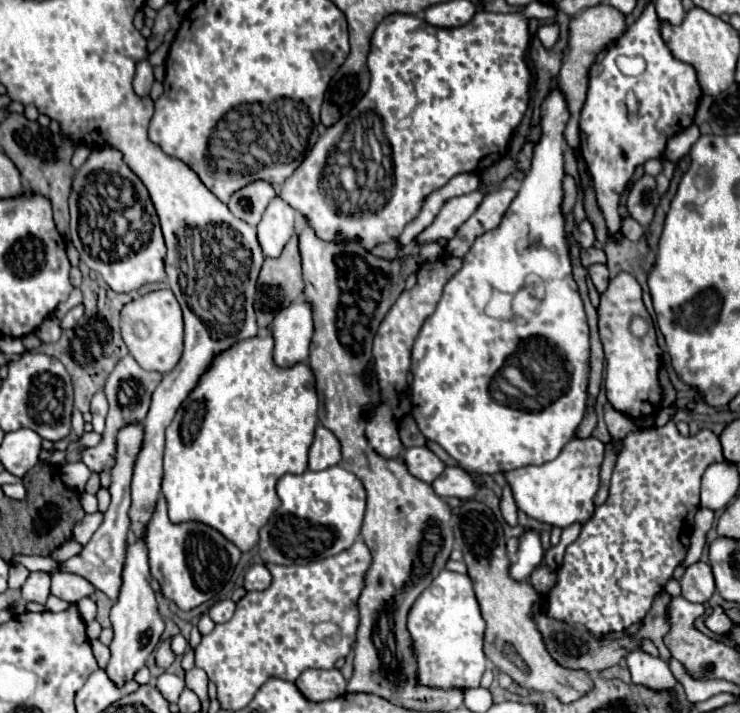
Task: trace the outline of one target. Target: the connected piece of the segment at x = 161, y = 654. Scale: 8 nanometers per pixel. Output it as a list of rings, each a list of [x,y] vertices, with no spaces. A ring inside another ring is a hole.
[[[166,639],[156,651],[156,665],[162,669],[168,669],[172,665],[172,661],[174,661],[174,653],[170,651],[170,639]]]

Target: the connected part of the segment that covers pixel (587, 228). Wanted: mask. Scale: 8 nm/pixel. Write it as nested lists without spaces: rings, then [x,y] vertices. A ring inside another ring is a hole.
[[[582,221],[582,223],[578,225],[578,243],[580,243],[580,247],[584,247],[584,249],[588,249],[588,247],[594,245],[594,229],[592,229],[590,221]]]

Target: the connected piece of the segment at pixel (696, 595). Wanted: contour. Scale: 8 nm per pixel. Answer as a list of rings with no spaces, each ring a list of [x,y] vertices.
[[[702,561],[690,565],[684,571],[680,585],[682,585],[682,597],[692,603],[706,603],[716,591],[712,569],[708,563],[702,563]]]

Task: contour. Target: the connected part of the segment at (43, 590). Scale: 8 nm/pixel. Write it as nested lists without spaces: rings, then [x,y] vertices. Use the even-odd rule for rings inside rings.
[[[30,573],[26,583],[22,585],[22,599],[26,603],[46,603],[50,595],[50,575],[48,573]]]

